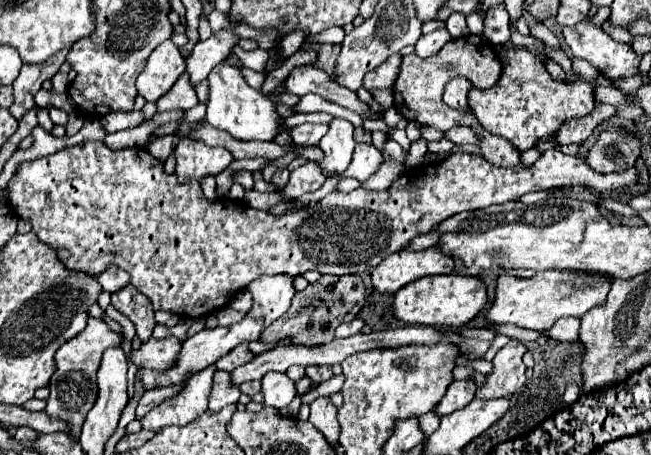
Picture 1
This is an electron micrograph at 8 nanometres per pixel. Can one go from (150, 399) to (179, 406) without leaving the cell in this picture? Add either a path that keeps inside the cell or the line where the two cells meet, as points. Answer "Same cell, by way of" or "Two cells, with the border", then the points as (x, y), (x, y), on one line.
Two cells, with the border (140, 420), (144, 415), (152, 411), (154, 407), (166, 401), (166, 399), (173, 399), (176, 395), (183, 392), (187, 382)

